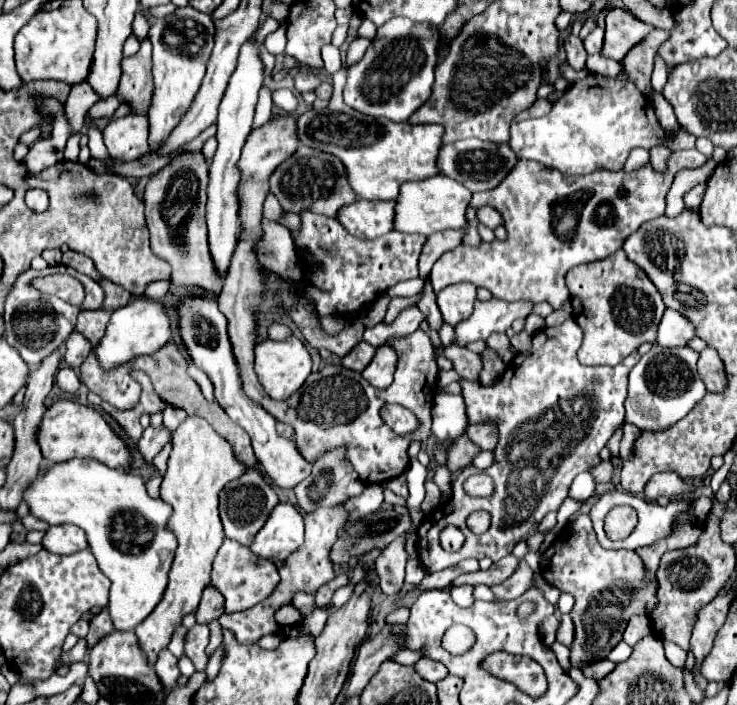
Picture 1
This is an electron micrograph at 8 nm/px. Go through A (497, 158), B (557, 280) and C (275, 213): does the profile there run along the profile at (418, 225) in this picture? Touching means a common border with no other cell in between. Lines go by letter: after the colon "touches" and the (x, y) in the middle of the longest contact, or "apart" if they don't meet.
A: touches (457, 181)
B: touches (443, 230)
C: apart

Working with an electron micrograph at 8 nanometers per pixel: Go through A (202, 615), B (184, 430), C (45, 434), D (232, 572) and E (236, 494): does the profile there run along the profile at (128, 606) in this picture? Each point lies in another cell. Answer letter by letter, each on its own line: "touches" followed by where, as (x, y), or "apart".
A: apart
B: touches (172, 560)
C: touches (94, 459)
D: apart
E: apart

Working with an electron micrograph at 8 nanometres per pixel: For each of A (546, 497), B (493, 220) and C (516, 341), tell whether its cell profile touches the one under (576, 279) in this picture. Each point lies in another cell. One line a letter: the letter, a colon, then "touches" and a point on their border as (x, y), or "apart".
A: touches (581, 345)
B: apart
C: apart

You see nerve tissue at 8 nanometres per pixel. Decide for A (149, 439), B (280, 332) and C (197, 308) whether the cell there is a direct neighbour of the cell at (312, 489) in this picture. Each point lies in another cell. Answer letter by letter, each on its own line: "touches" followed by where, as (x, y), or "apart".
A: apart
B: apart
C: touches (305, 477)

